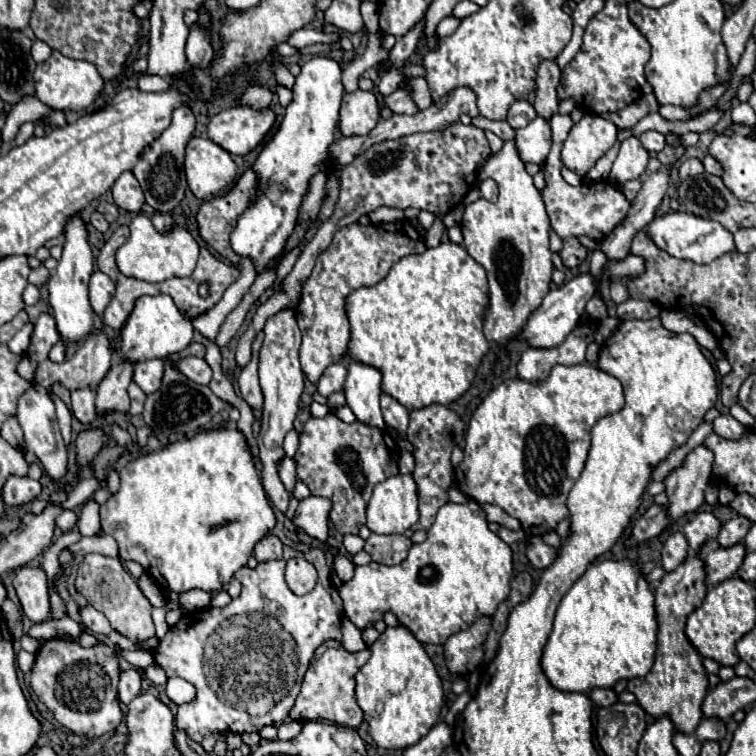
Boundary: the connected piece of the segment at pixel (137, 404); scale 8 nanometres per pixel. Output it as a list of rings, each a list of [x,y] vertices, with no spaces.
[[[132,381],[130,387],[128,387],[128,393],[130,393],[130,399],[132,399],[132,407],[130,407],[130,413],[132,415],[140,415],[142,409],[144,409],[144,399],[146,399],[146,393]]]

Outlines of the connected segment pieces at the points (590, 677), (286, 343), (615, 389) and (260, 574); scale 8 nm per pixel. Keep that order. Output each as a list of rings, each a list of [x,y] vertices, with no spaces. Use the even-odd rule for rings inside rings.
[[[628,559],[592,563],[558,605],[554,627],[540,659],[542,671],[554,689],[570,693],[590,693],[596,687],[614,687],[620,679],[644,677],[654,663],[656,627],[654,593],[648,589],[636,563]]]
[[[292,309],[278,311],[272,315],[264,325],[264,341],[260,347],[260,363],[258,363],[258,377],[260,377],[260,389],[264,395],[264,413],[262,413],[262,429],[258,435],[258,447],[260,447],[260,459],[264,463],[262,469],[262,485],[272,499],[274,507],[278,511],[288,509],[290,493],[284,489],[282,481],[278,479],[278,461],[284,459],[282,441],[284,435],[292,429],[298,401],[304,389],[304,373],[300,369],[298,361],[298,349],[300,349],[300,329],[294,317]]]
[[[582,363],[582,365],[556,365],[556,367],[552,367],[550,377],[548,377],[544,383],[536,383],[536,385],[532,385],[532,383],[528,383],[528,381],[522,381],[522,379],[506,379],[506,381],[502,381],[496,389],[492,389],[492,391],[488,393],[488,397],[480,403],[480,407],[474,411],[474,415],[472,415],[472,419],[470,419],[470,425],[468,425],[468,433],[466,433],[464,461],[462,461],[462,465],[456,469],[454,481],[456,481],[458,489],[460,489],[462,493],[466,493],[468,497],[472,497],[476,503],[492,503],[492,505],[498,505],[498,507],[504,509],[504,513],[516,517],[516,519],[522,523],[522,527],[524,527],[524,531],[526,531],[528,537],[536,537],[536,535],[542,537],[542,535],[554,531],[556,525],[558,525],[562,519],[568,519],[568,517],[570,517],[570,511],[568,511],[568,507],[566,507],[566,499],[568,499],[568,493],[570,493],[572,485],[576,483],[576,479],[580,477],[580,473],[582,473],[582,469],[584,469],[584,461],[586,461],[588,451],[590,451],[590,431],[592,431],[594,423],[596,423],[598,419],[602,419],[604,415],[612,415],[612,413],[620,411],[620,407],[624,407],[624,393],[622,393],[620,381],[618,381],[616,377],[612,377],[612,375],[608,375],[608,373],[604,373],[604,371],[600,371],[598,367],[586,365],[586,363]]]
[[[284,547],[282,559],[258,563],[256,569],[242,567],[236,571],[236,579],[242,583],[240,597],[232,599],[232,603],[222,609],[210,607],[204,611],[188,613],[182,617],[182,621],[170,627],[166,637],[154,649],[154,659],[168,677],[182,677],[190,681],[198,691],[196,701],[180,705],[176,713],[176,727],[184,731],[192,741],[200,743],[204,737],[214,733],[260,731],[264,725],[282,723],[288,717],[296,695],[300,693],[302,677],[310,659],[314,657],[316,647],[328,639],[342,639],[342,599],[336,587],[330,583],[330,569],[326,567],[324,553],[320,549],[310,549],[304,553],[305,559],[316,567],[318,581],[316,587],[302,597],[294,595],[284,579],[286,563],[294,555],[298,557],[298,551],[294,553],[292,547]]]

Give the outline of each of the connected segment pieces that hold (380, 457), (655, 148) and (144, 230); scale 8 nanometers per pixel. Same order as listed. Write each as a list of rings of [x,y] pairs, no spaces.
[[[326,415],[322,419],[310,417],[306,421],[300,433],[298,451],[292,459],[296,463],[296,479],[302,481],[310,489],[312,495],[322,495],[332,501],[330,521],[334,523],[336,531],[340,531],[342,535],[346,533],[356,535],[358,529],[366,523],[366,507],[372,497],[374,485],[398,473],[398,457],[400,457],[400,447],[386,431],[380,431],[364,423],[344,423],[336,415]]]
[[[644,131],[638,135],[638,139],[650,153],[660,153],[664,149],[664,135],[658,131]]]
[[[138,213],[130,223],[130,239],[116,253],[116,263],[124,275],[136,277],[142,281],[150,281],[150,283],[166,281],[172,277],[192,275],[196,261],[198,261],[198,243],[188,233],[188,229],[182,225],[178,225],[178,261],[172,261],[172,257],[174,257],[174,235],[172,235],[172,231],[160,233],[146,215]]]

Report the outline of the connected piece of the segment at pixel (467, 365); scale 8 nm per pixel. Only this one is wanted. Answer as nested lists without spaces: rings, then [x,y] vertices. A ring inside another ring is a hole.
[[[440,243],[420,255],[406,255],[392,265],[388,275],[372,285],[360,287],[346,297],[350,341],[346,355],[382,373],[382,391],[406,409],[422,409],[432,403],[450,405],[470,387],[490,343],[482,333],[482,317],[488,305],[486,271],[462,245]]]

